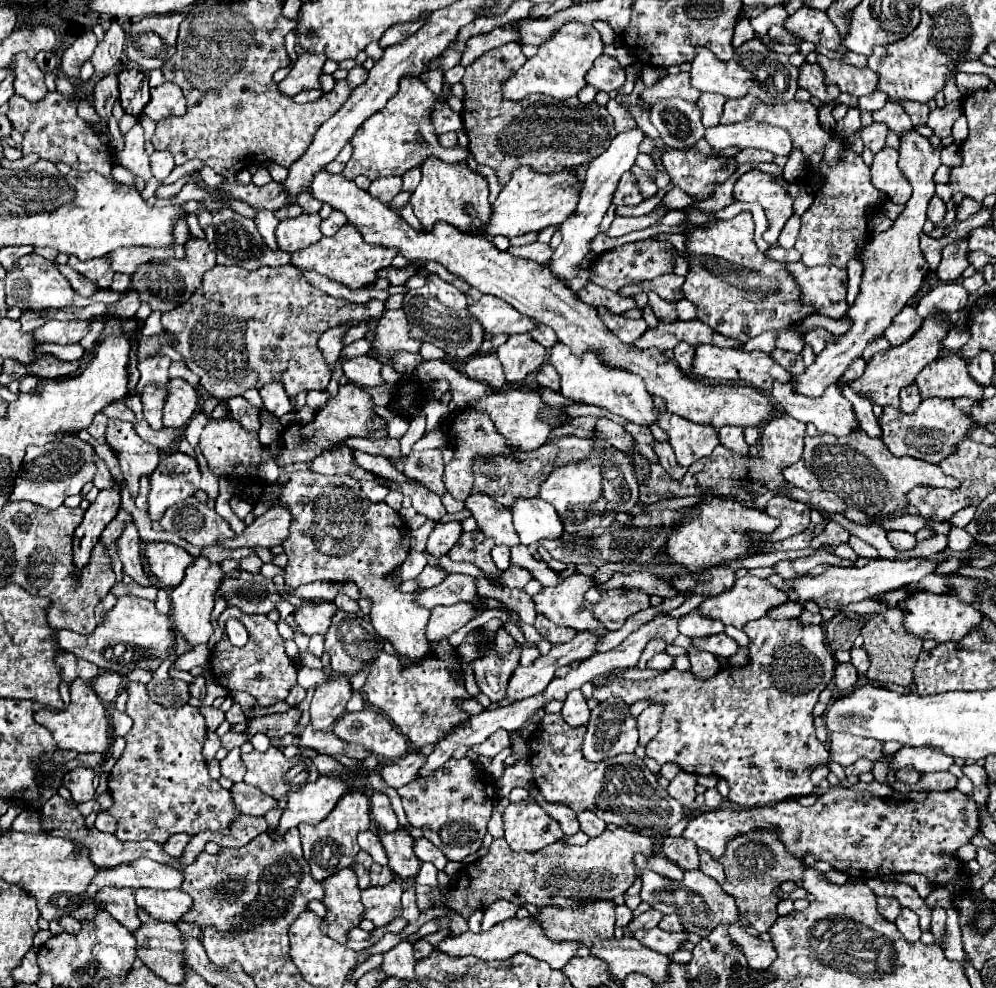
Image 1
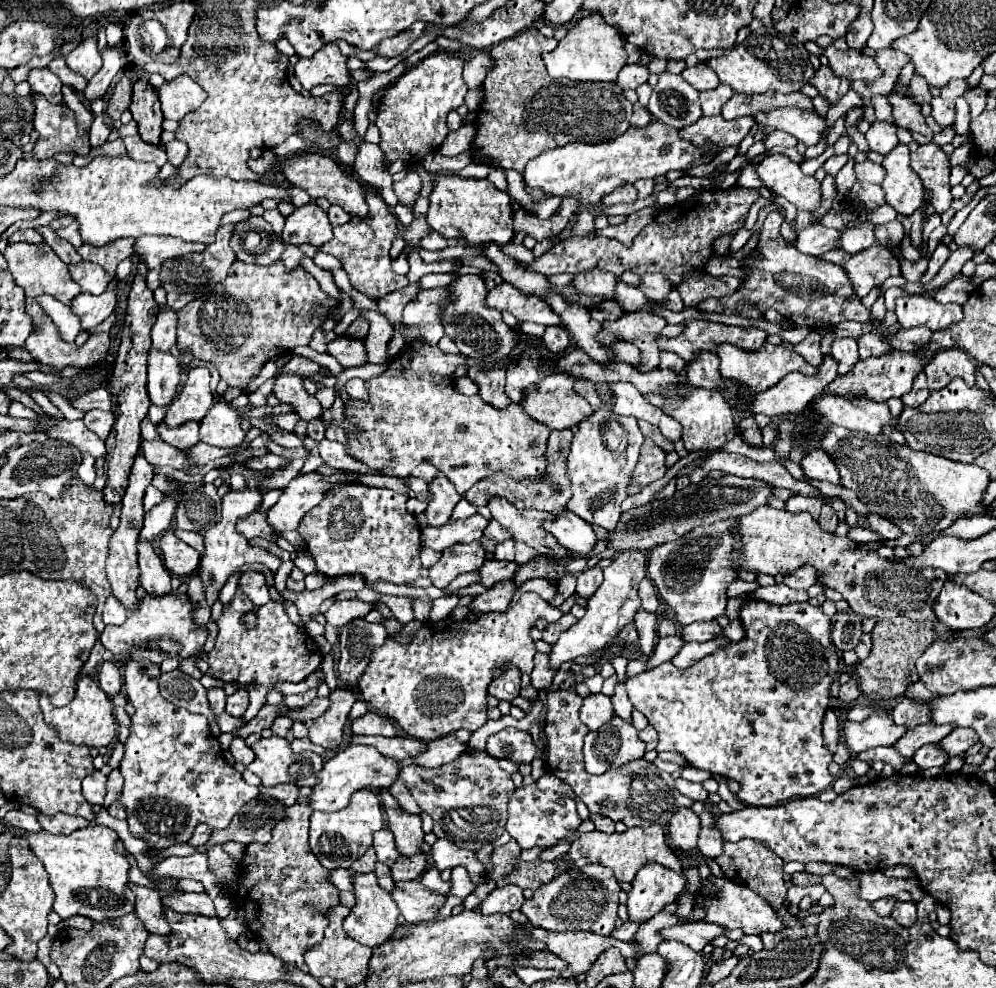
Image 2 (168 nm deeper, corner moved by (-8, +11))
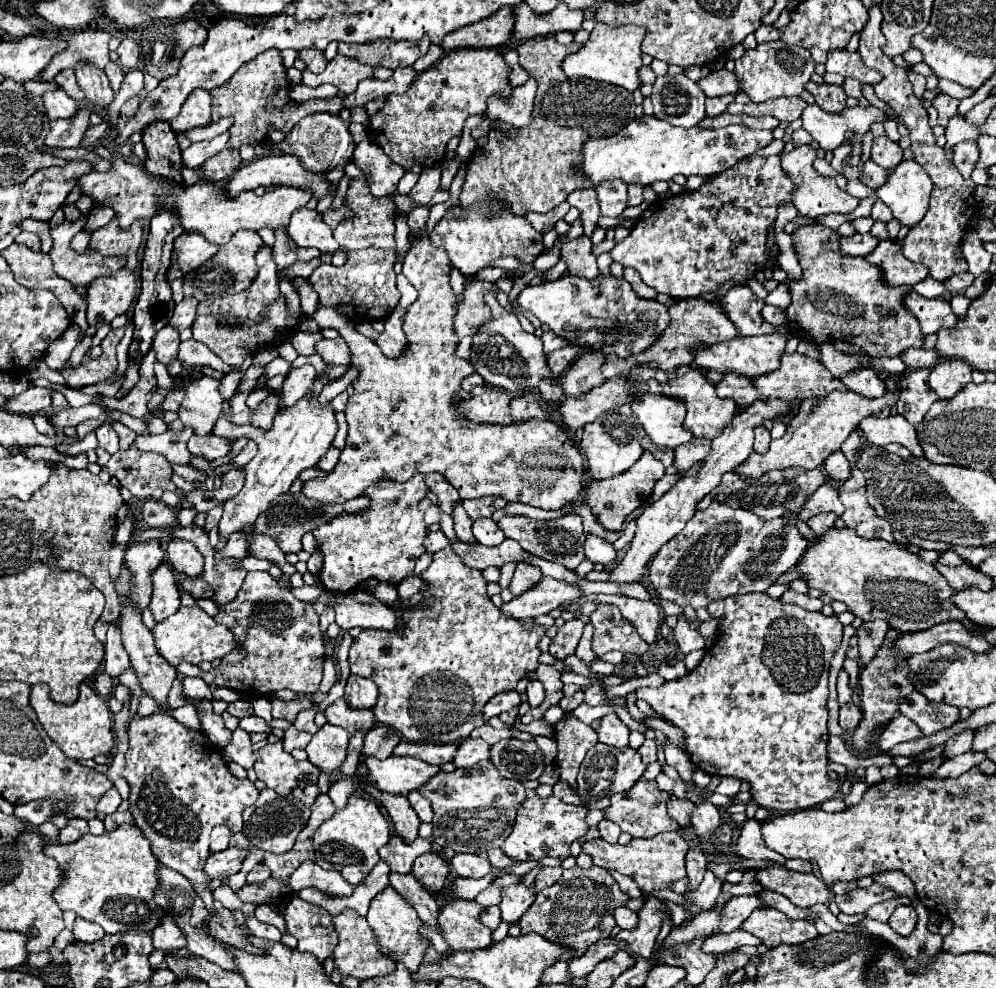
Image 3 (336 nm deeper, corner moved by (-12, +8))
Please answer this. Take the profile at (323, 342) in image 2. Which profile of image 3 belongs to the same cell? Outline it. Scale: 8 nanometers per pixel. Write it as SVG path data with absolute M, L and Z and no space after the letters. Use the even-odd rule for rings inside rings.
M294 331L290 335L290 343L298 351L298 355L312 355L314 343L320 339L322 339L320 333L310 333L310 331Z

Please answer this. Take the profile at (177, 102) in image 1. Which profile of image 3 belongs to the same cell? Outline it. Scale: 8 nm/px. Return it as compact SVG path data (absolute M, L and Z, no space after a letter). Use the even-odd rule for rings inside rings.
M194 91L194 95L190 95L190 99L182 105L180 115L170 121L170 127L174 133L186 133L194 127L206 127L210 123L210 93Z

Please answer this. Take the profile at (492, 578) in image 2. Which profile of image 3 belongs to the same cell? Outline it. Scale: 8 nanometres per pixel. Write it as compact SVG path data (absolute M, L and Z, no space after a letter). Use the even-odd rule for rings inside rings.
M516 567L514 579L510 583L510 591L514 595L522 595L524 591L532 589L542 577L542 571L538 567Z

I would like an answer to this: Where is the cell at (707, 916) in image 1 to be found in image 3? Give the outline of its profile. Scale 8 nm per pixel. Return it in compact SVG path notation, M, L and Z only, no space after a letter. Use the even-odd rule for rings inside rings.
M772 907L754 911L754 915L750 915L746 923L742 923L742 929L762 939L762 943L770 949L778 945L800 945L818 937L814 923L788 919L784 913Z

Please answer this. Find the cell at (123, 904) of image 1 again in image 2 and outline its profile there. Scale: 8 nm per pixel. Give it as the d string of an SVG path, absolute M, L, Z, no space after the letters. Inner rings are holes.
M130 884L130 888L136 894L134 912L144 922L146 930L152 934L170 934L170 926L168 926L166 918L162 916L160 894L152 888L144 888L138 884Z

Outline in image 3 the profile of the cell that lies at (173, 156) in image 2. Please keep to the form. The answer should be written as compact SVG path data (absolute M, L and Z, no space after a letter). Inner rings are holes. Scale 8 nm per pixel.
M222 133L210 141L200 141L200 143L192 143L188 149L182 149L182 161L186 167L200 167L206 159L214 157L216 153L220 153L224 149L224 145L228 143L228 133Z

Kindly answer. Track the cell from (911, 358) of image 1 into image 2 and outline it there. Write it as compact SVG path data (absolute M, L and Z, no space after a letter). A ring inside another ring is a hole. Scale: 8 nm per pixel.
M890 350L886 356L874 356L860 360L850 368L848 374L836 376L828 386L826 392L840 394L840 396L854 396L864 392L868 398L876 402L886 402L888 398L902 398L906 392L912 388L914 376L918 376L924 370L924 350L914 350L914 352L904 352L904 350Z

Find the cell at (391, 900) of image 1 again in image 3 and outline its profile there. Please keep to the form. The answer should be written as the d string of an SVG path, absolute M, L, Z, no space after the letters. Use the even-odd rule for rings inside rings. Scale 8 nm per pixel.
M452 901L440 911L438 925L452 951L474 951L494 943L492 929L480 923L484 911L476 901Z

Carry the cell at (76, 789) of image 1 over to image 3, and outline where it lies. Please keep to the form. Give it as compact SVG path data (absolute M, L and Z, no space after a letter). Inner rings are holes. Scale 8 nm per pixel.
M110 789L100 801L98 801L98 811L100 813L104 813L104 815L112 815L118 807L120 807L120 803L122 803L122 797L120 797L120 793L116 791L116 789Z

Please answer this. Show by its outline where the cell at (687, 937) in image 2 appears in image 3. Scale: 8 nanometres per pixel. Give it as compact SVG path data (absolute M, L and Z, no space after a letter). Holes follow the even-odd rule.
M734 931L734 933L720 933L720 935L712 935L704 941L702 949L712 953L712 955L718 955L718 953L728 953L728 951L734 951L742 945L762 945L762 941L758 937L754 937L752 933L748 931Z

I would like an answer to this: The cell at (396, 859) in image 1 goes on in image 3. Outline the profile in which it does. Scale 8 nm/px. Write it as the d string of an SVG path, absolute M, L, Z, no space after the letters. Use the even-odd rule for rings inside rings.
M358 765L358 771L356 771L358 779L360 779L360 787L362 791L366 791L372 799L376 799L390 815L392 823L394 823L394 829L398 835L402 835L402 839L406 839L406 843L412 843L416 837L418 837L418 827L420 827L420 819L416 815L416 811L410 807L408 799L404 795L390 795L390 793L384 793L384 791L378 791L376 787L368 785L366 783L366 777L368 777L368 769L366 765Z

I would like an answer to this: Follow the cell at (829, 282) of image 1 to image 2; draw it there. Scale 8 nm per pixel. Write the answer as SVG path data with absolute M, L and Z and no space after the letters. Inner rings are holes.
M880 244L870 246L858 254L846 254L844 250L830 250L820 256L824 262L832 262L844 268L846 276L852 282L856 296L866 296L874 288L874 280L886 280L888 276L900 274L900 264L882 248Z

